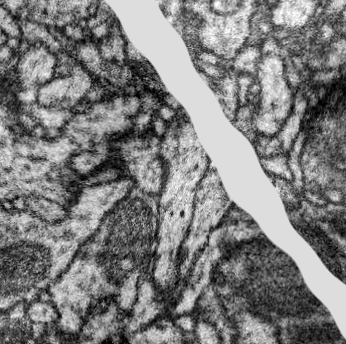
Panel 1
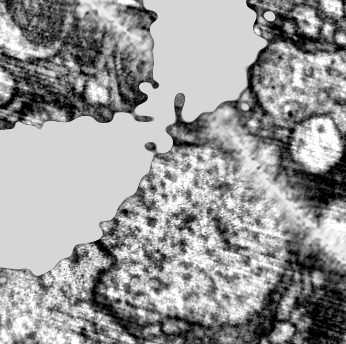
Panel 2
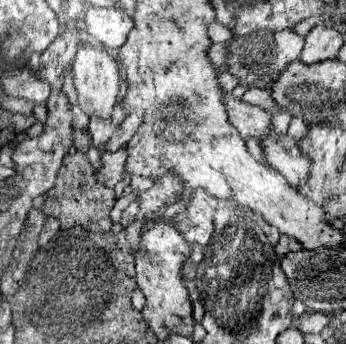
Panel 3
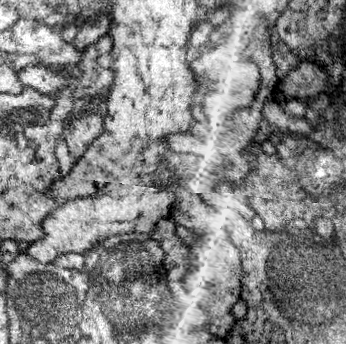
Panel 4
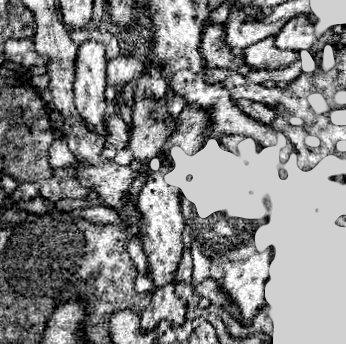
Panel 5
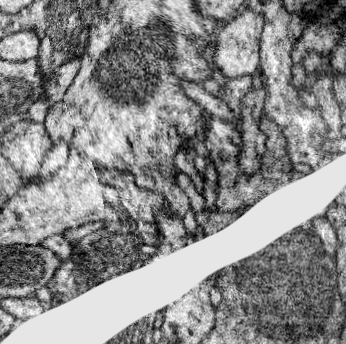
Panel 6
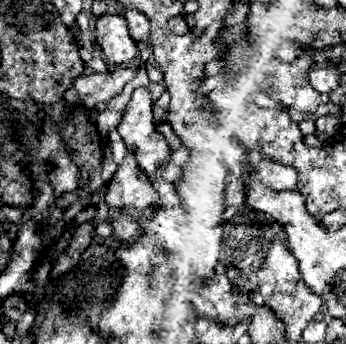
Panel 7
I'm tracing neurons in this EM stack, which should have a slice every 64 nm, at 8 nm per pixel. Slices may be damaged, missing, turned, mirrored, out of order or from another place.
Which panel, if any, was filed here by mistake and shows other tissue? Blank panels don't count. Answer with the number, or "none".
2

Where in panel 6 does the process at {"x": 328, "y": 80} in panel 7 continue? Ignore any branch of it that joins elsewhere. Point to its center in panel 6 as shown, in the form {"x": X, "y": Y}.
{"x": 22, "y": 47}

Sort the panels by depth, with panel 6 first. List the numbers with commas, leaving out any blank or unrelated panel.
6, 3, 4, 5, 1, 7

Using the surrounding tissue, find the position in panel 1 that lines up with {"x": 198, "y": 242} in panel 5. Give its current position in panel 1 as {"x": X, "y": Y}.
{"x": 135, "y": 277}

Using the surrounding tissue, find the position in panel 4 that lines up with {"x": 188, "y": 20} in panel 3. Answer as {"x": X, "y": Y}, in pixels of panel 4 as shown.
{"x": 142, "y": 45}

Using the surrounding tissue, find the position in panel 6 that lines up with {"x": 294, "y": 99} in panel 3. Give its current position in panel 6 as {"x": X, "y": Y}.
{"x": 33, "y": 93}

